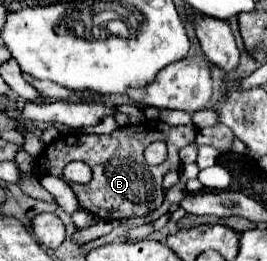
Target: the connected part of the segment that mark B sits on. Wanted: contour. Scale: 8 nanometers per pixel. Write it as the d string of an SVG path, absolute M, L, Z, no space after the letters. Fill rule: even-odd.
M162 120L142 122L136 126L124 126L116 128L108 136L94 136L94 134L70 134L60 136L54 142L50 142L44 152L36 160L36 170L42 176L56 176L64 180L76 194L78 204L92 212L96 218L102 220L128 220L128 218L144 218L158 210L158 206L164 202L164 190L162 190L162 178L170 170L170 166L164 162L160 166L150 166L144 162L144 148L154 142L162 140L168 144L168 152L180 152L180 148L192 144L196 138L196 128L192 124L186 126L168 126ZM72 160L86 162L94 176L88 184L74 184L68 182L62 174L64 166Z

